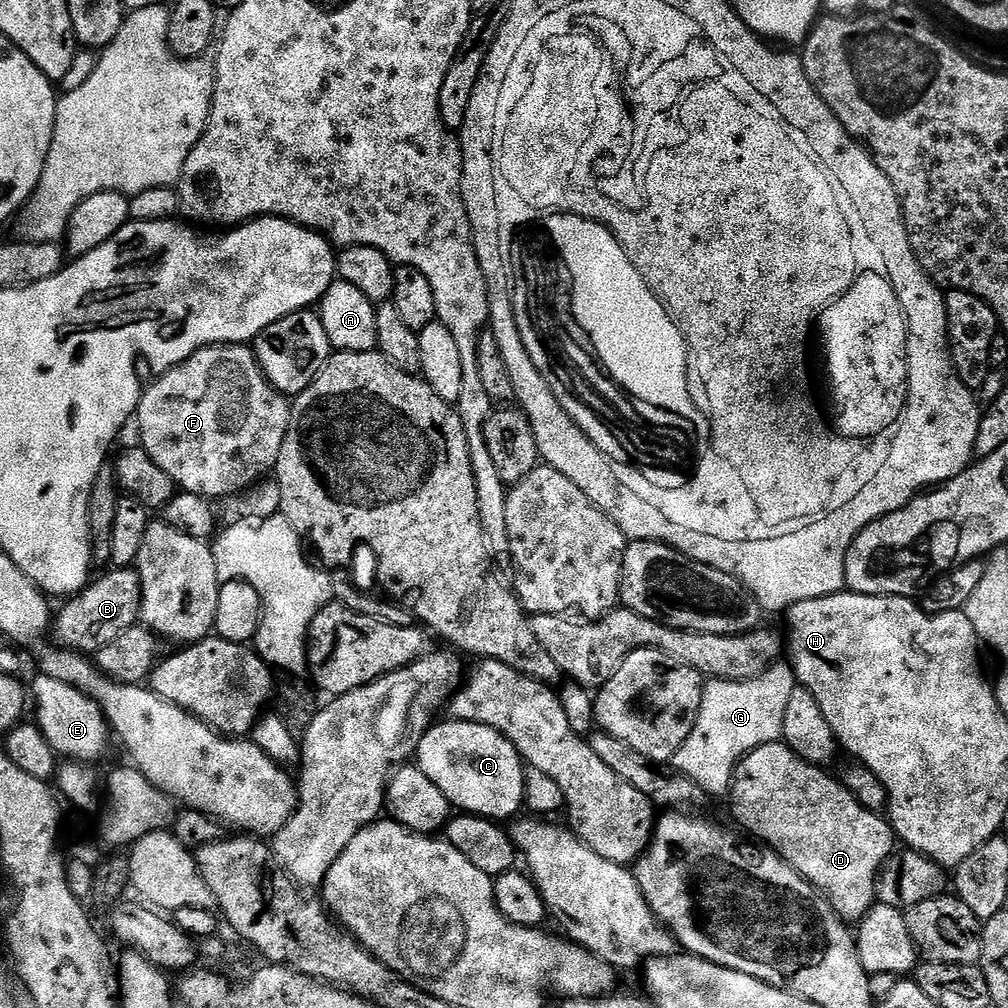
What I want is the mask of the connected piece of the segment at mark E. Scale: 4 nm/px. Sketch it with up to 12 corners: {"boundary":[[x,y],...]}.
{"boundary":[[43,674],[30,684],[35,723],[72,762],[108,752],[104,711]]}

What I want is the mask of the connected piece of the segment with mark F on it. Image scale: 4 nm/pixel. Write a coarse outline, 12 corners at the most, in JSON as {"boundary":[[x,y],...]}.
{"boundary":[[251,347],[203,348],[143,389],[154,462],[200,494],[275,469],[292,410]]}

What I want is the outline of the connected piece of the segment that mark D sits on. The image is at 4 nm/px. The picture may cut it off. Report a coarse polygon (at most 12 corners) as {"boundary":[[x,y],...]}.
{"boundary":[[783,742],[736,766],[736,820],[845,922],[892,825]]}

